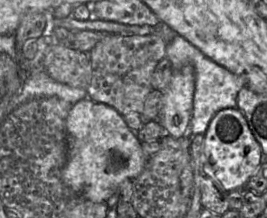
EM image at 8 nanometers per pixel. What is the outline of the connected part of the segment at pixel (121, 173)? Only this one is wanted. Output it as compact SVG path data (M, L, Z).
M86 97L73 104L66 118L67 160L62 171L63 182L88 200L106 202L118 192L126 179L136 178L144 169L147 157L136 132L131 130L114 108Z

